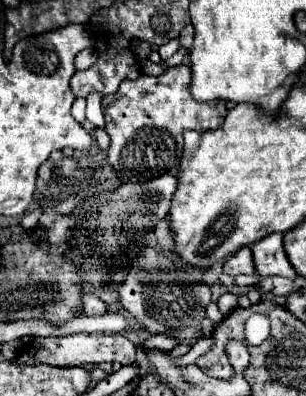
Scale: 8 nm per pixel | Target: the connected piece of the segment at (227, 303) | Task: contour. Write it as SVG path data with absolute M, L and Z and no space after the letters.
M225 293L217 299L217 307L223 315L229 315L233 309L239 307L239 295L237 293Z

